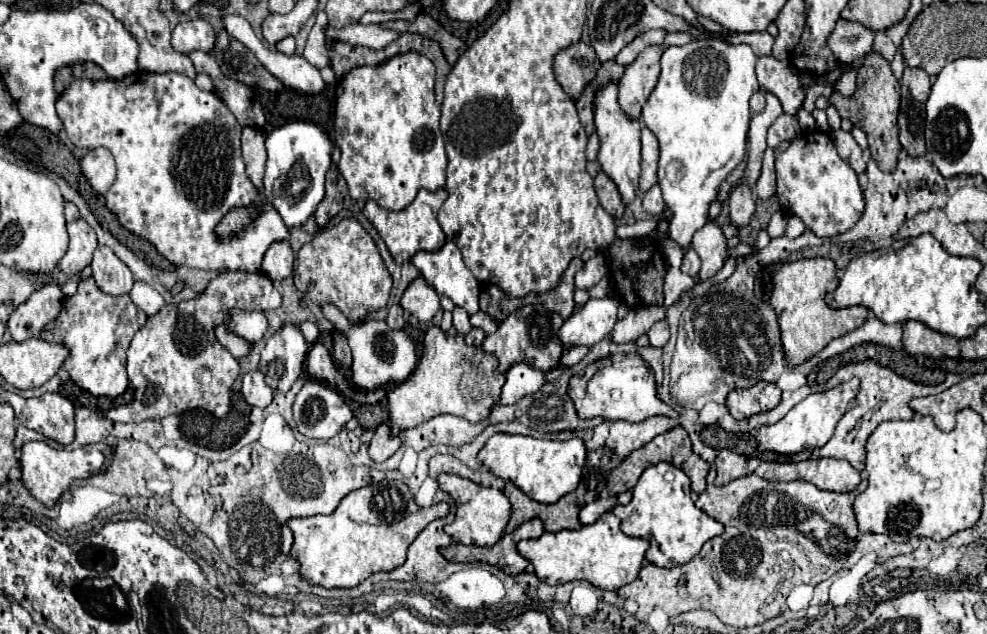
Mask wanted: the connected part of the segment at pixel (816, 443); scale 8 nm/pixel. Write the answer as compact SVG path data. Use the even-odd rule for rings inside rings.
M854 377L834 389L828 389L824 393L814 393L808 395L804 401L800 401L798 405L794 405L786 417L782 417L778 423L768 425L768 427L760 427L756 441L758 441L758 449L762 451L776 451L776 453L784 453L784 455L792 455L792 453L800 453L804 449L816 449L828 443L828 439L834 435L834 427L836 423L842 419L842 415L846 413L846 409L852 405L852 401L856 399L860 389L860 379Z

